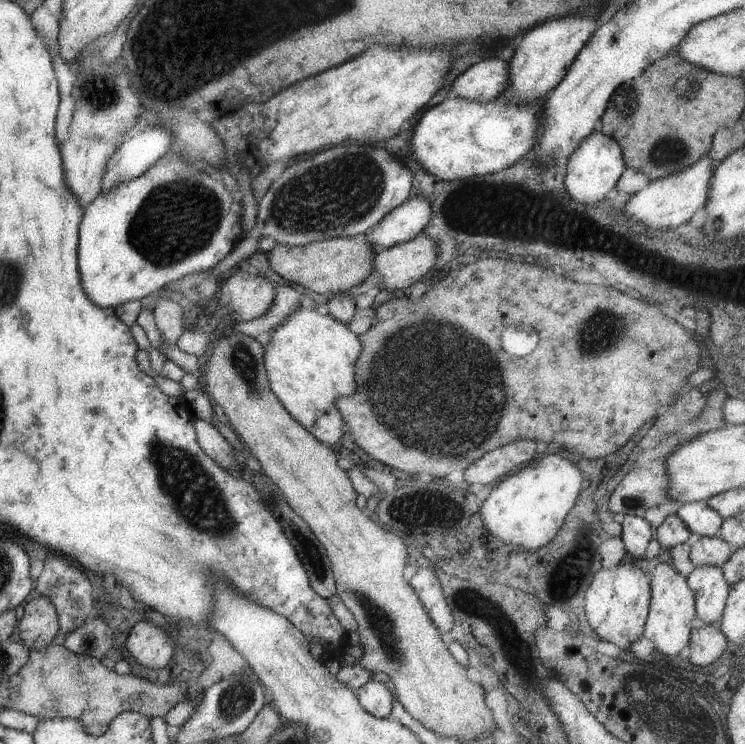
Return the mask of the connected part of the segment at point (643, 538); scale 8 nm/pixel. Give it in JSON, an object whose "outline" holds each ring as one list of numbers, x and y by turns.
{"outline":[[625,515,621,525,621,539,626,553,634,558,643,558,646,547,653,537,652,526,642,517,633,517,632,515]]}

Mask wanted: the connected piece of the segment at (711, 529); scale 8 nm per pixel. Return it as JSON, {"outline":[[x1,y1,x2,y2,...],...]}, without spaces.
{"outline":[[706,500,684,503,675,514,691,533,700,537,716,536,724,520,716,511,707,507]]}

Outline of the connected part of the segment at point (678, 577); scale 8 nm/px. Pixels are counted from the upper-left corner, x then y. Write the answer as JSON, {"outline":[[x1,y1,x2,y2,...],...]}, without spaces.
{"outline":[[657,564,649,580,650,600,642,636,647,638,652,643,652,647,661,654,677,656,679,651,688,644,690,638,691,620,696,615,694,596,687,587,686,578,667,564]]}

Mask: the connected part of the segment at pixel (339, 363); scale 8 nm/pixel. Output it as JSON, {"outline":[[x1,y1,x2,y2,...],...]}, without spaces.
{"outline":[[298,307,281,325,269,332,268,340,262,348,269,389,284,410,320,444,327,446,337,444,339,436,345,436,346,432,342,417,334,406,334,400,339,396,347,397,354,392,354,363,362,350,358,336,329,314,319,314,313,308,309,310]]}

